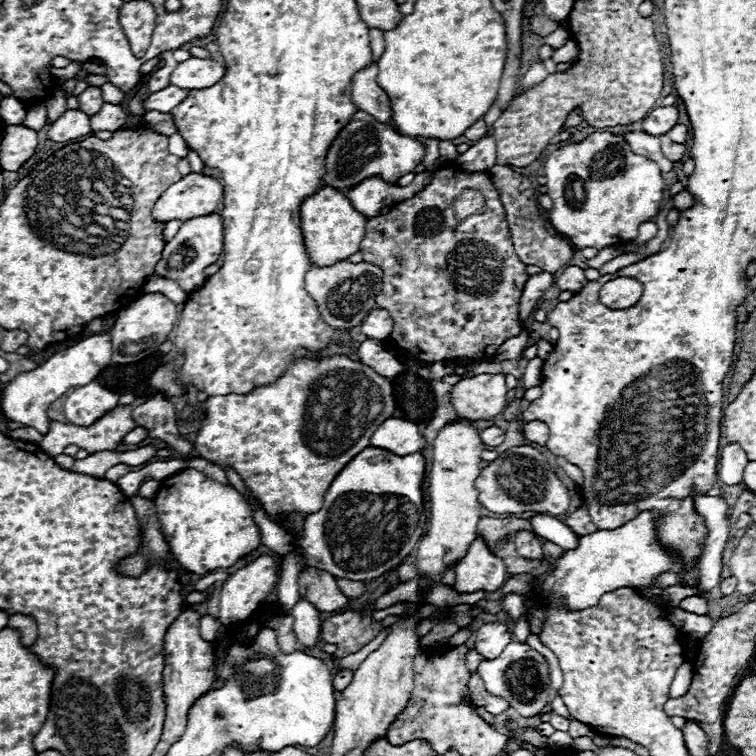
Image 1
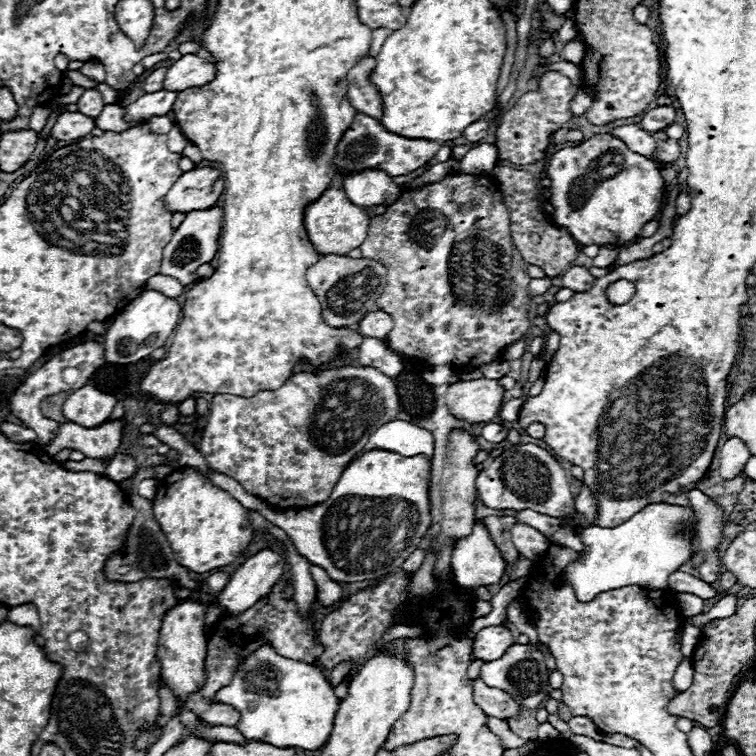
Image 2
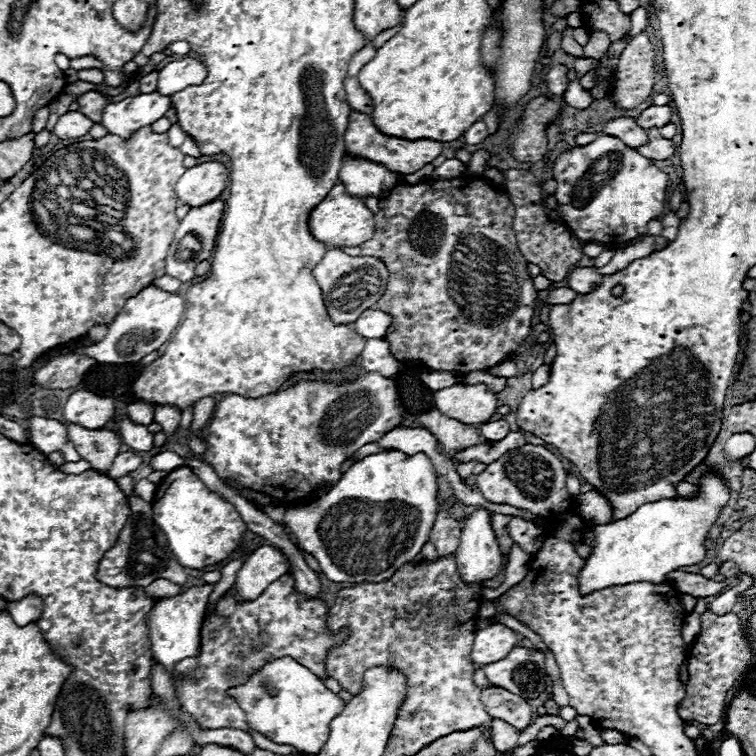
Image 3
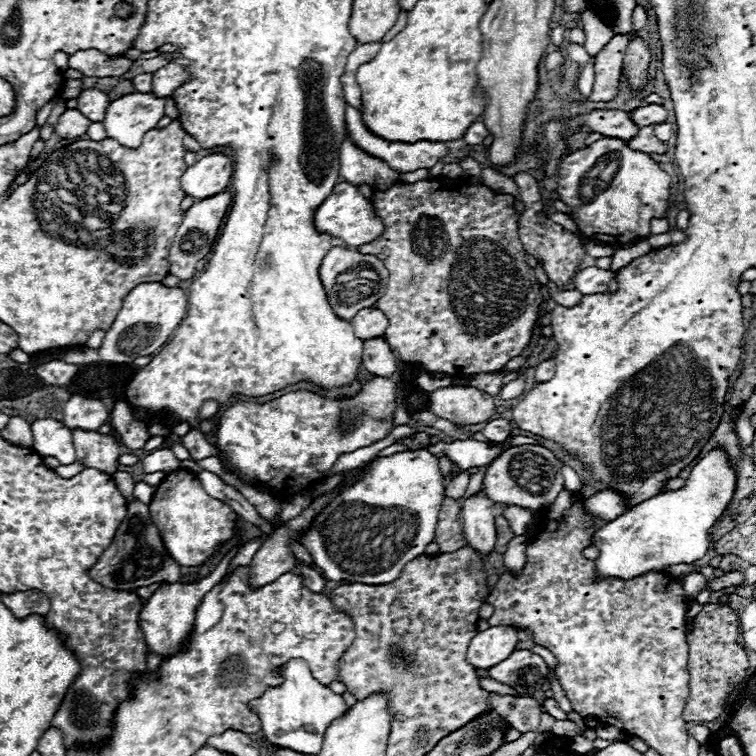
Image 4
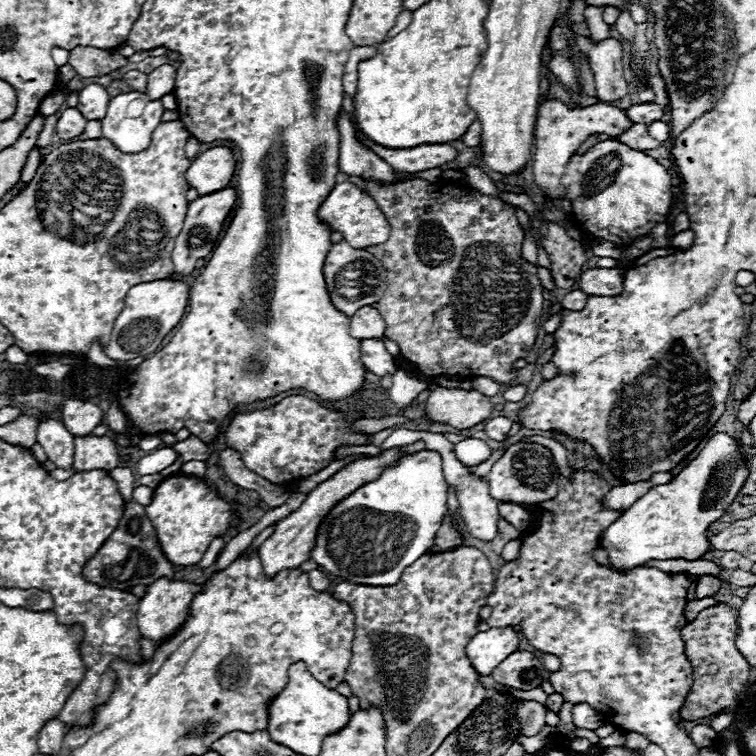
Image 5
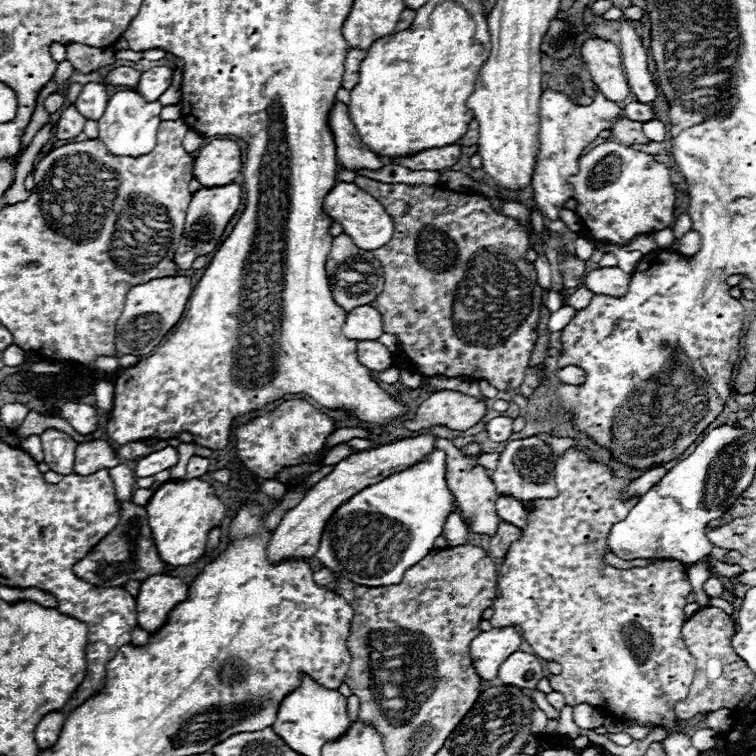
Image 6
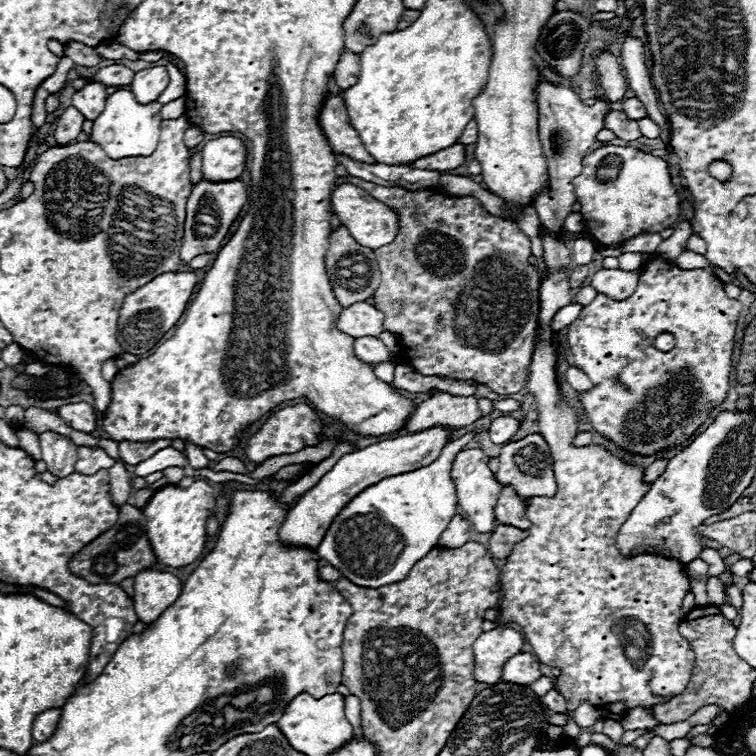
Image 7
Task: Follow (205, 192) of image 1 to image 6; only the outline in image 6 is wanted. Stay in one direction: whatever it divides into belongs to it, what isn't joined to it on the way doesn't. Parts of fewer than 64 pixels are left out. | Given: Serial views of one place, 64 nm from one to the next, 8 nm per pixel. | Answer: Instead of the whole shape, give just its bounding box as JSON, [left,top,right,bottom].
[192,140,242,188]

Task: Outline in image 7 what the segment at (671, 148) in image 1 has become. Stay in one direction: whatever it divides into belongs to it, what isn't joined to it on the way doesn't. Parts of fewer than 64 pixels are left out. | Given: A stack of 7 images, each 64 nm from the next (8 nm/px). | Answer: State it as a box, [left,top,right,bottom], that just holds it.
[606,110,642,142]

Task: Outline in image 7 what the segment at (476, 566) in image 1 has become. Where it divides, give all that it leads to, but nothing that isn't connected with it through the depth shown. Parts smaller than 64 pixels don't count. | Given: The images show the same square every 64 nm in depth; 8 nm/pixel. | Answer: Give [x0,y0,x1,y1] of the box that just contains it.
[450,448,502,532]

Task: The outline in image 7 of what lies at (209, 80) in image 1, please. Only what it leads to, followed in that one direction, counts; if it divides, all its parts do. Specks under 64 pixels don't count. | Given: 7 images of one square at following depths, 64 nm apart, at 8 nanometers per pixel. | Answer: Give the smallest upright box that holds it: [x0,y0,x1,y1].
[130,66,170,104]

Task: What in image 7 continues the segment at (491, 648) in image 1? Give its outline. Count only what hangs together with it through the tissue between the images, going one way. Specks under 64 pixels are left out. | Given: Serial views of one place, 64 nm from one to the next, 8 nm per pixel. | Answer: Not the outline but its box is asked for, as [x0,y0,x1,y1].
[474,626,524,684]

